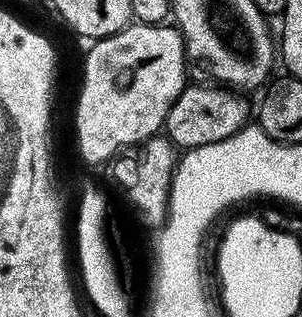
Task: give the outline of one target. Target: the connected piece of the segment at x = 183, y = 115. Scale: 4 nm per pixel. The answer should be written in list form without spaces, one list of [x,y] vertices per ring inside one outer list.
[[[192,83],[184,88],[183,93],[175,99],[173,106],[167,111],[165,135],[176,149],[190,150],[209,146],[213,142],[221,142],[225,138],[237,134],[242,128],[248,127],[248,97],[226,86],[206,83]]]

